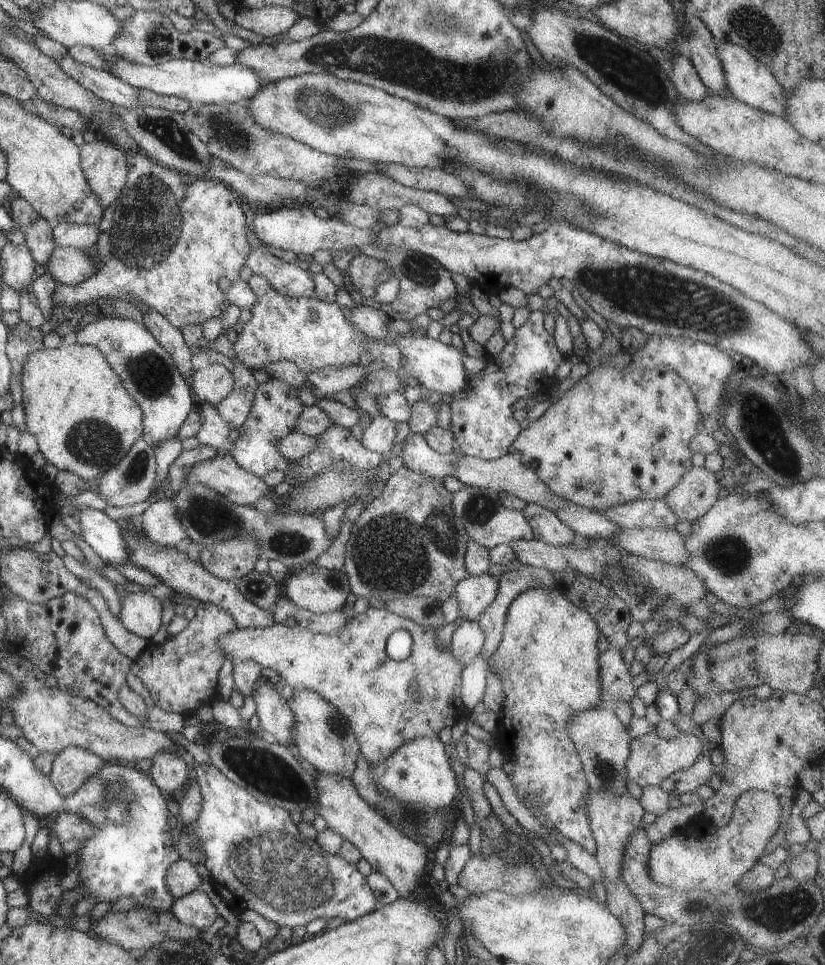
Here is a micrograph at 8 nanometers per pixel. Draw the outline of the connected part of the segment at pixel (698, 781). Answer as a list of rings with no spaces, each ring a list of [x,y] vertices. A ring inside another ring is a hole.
[[[698,756],[691,766],[671,773],[658,785],[659,788],[667,794],[671,794],[671,792],[675,792],[675,794],[679,795],[683,793],[693,794],[698,786],[705,784],[705,782],[709,780],[711,770],[717,771],[713,764],[703,762],[703,758]]]

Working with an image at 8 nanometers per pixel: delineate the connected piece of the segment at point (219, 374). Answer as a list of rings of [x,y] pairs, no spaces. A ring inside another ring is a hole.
[[[211,363],[205,368],[192,371],[188,383],[197,404],[215,406],[231,392],[233,377],[223,365]]]

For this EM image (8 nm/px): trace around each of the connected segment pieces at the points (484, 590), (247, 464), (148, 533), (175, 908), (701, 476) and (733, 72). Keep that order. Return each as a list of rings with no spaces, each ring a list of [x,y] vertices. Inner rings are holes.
[[[487,573],[460,580],[452,592],[458,604],[458,616],[465,621],[477,620],[478,614],[495,598],[497,589],[498,580]]]
[[[270,377],[267,382],[258,384],[245,422],[233,433],[229,454],[233,460],[248,473],[261,477],[270,470],[281,470],[287,473],[287,466],[291,463],[278,451],[277,443],[287,436],[296,423],[296,418],[305,407],[299,403],[292,386],[284,381]]]
[[[159,499],[136,517],[139,534],[164,547],[173,547],[188,538],[177,516],[176,506],[171,499]]]
[[[197,889],[174,899],[169,909],[175,920],[199,930],[207,928],[218,915],[209,896]]]
[[[690,464],[673,490],[662,499],[679,521],[694,522],[717,500],[717,480],[705,467]]]
[[[716,42],[716,55],[721,63],[724,81],[731,96],[757,110],[782,116],[786,97],[785,90],[764,65],[764,62],[758,61],[741,46],[728,42]]]

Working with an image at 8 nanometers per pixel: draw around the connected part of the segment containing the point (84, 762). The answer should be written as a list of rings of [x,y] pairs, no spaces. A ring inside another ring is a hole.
[[[78,746],[65,747],[54,756],[48,779],[62,796],[73,794],[93,773],[105,764],[96,754]]]

